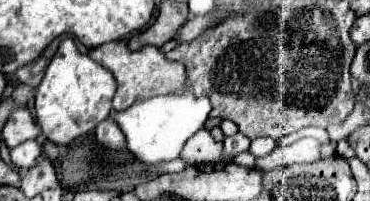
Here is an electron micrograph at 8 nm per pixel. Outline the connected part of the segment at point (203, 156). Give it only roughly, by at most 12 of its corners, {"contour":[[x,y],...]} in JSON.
{"contour":[[201,128],[183,148],[191,164],[219,162],[221,144]]}

